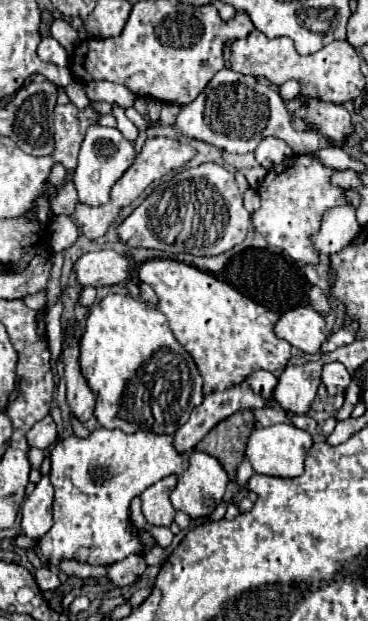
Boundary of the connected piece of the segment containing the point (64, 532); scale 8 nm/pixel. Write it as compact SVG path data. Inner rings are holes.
M97 428L87 438L69 436L61 440L51 450L51 484L55 488L53 500L53 528L39 538L41 554L57 564L59 560L73 558L77 562L85 562L91 566L111 566L115 562L125 560L131 554L141 554L143 544L137 534L131 530L131 500L139 496L145 488L161 480L163 476L177 474L181 476L187 470L189 456L177 452L173 434L153 434L153 432L135 432L125 434L123 430Z

